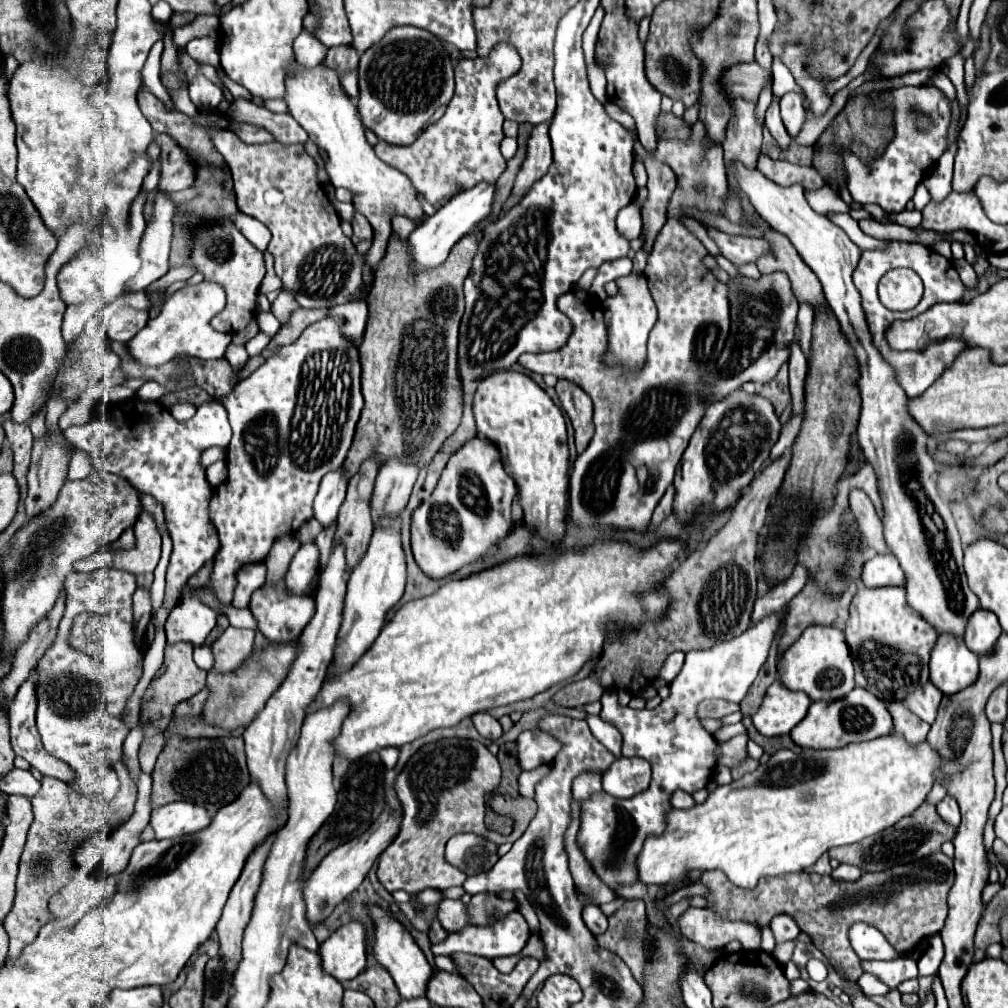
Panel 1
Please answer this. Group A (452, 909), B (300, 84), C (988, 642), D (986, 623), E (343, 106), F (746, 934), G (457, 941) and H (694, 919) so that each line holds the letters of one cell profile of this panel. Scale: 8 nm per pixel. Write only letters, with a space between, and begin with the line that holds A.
A
B E
C D
F H
G

